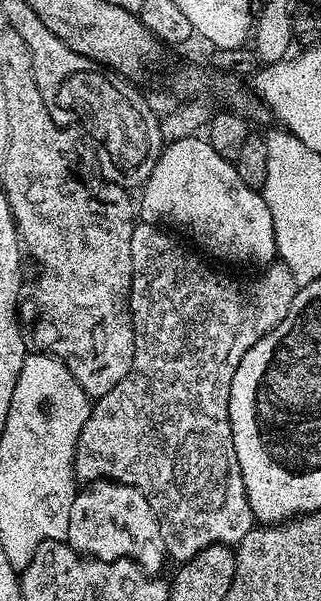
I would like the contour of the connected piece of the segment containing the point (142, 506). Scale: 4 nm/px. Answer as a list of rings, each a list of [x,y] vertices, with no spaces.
[[[95,481],[79,488],[74,495],[72,511],[68,511],[66,544],[76,552],[98,561],[128,559],[135,561],[145,573],[161,574],[168,562],[160,523],[144,495],[136,487],[119,481]]]

